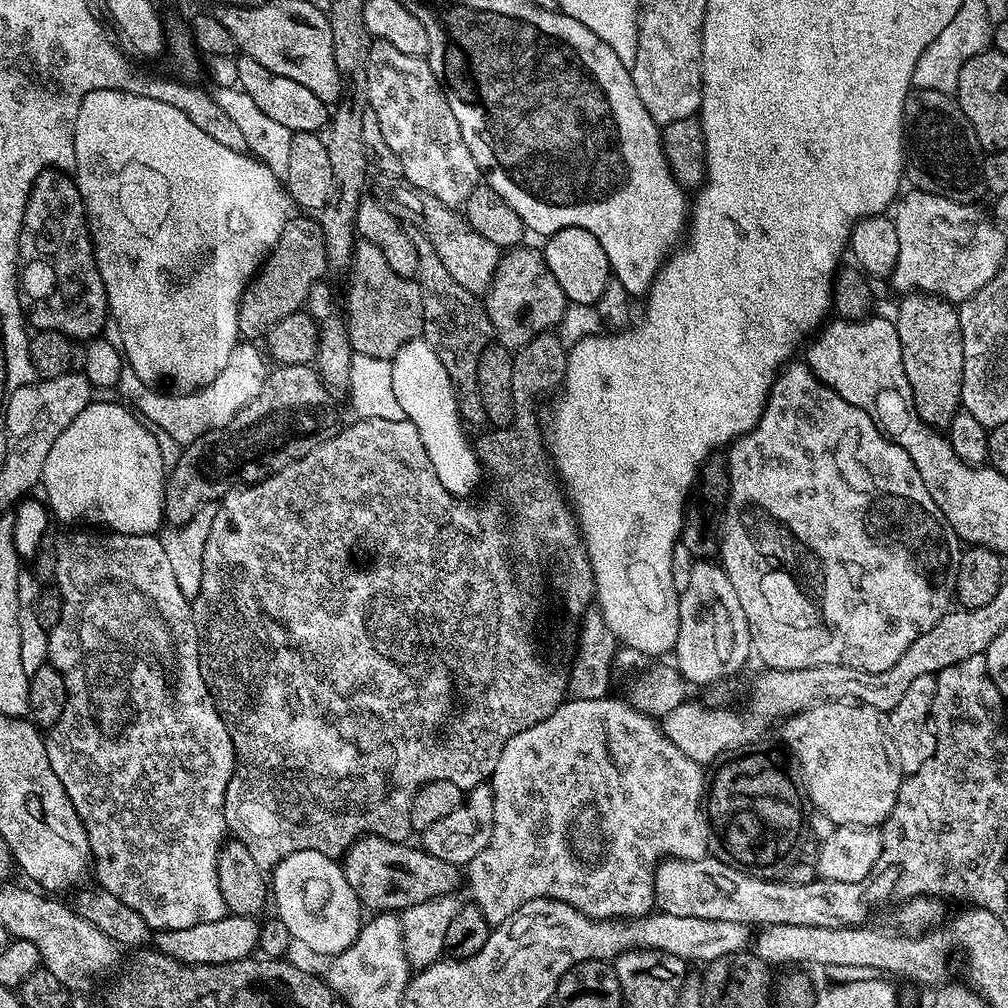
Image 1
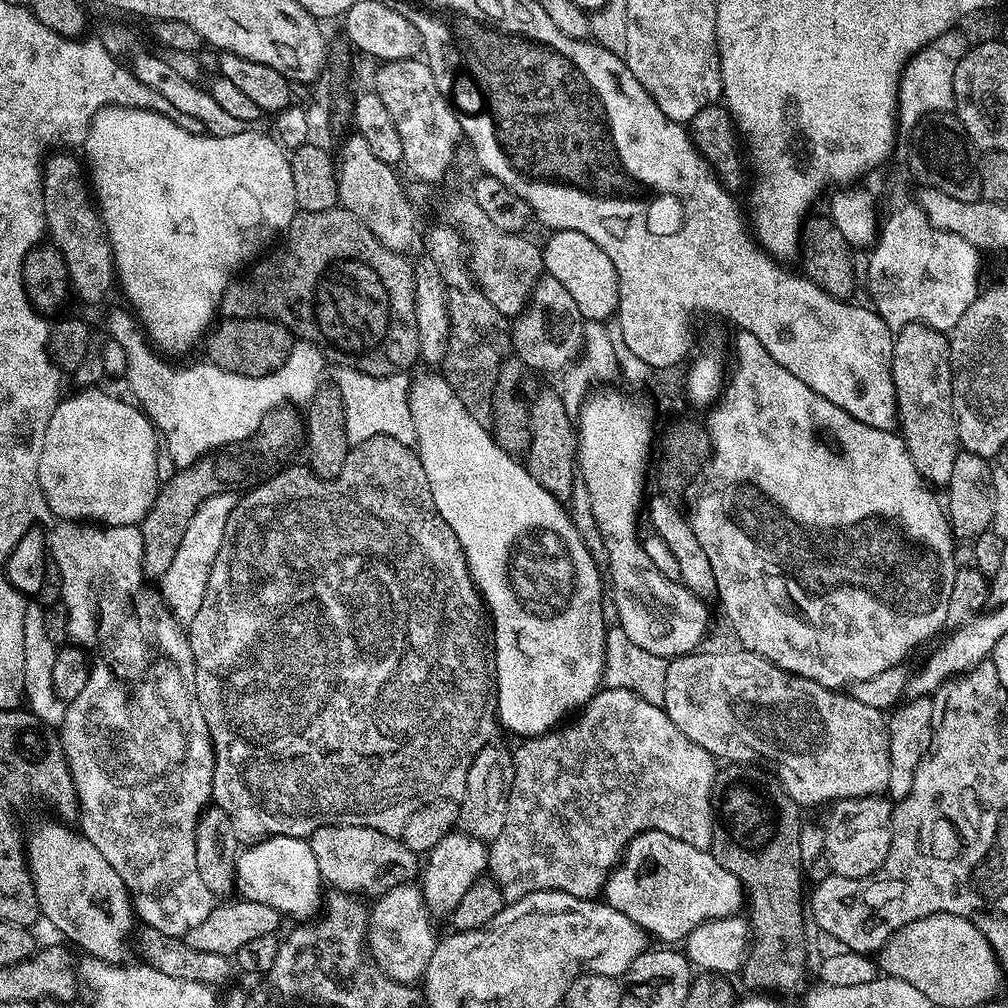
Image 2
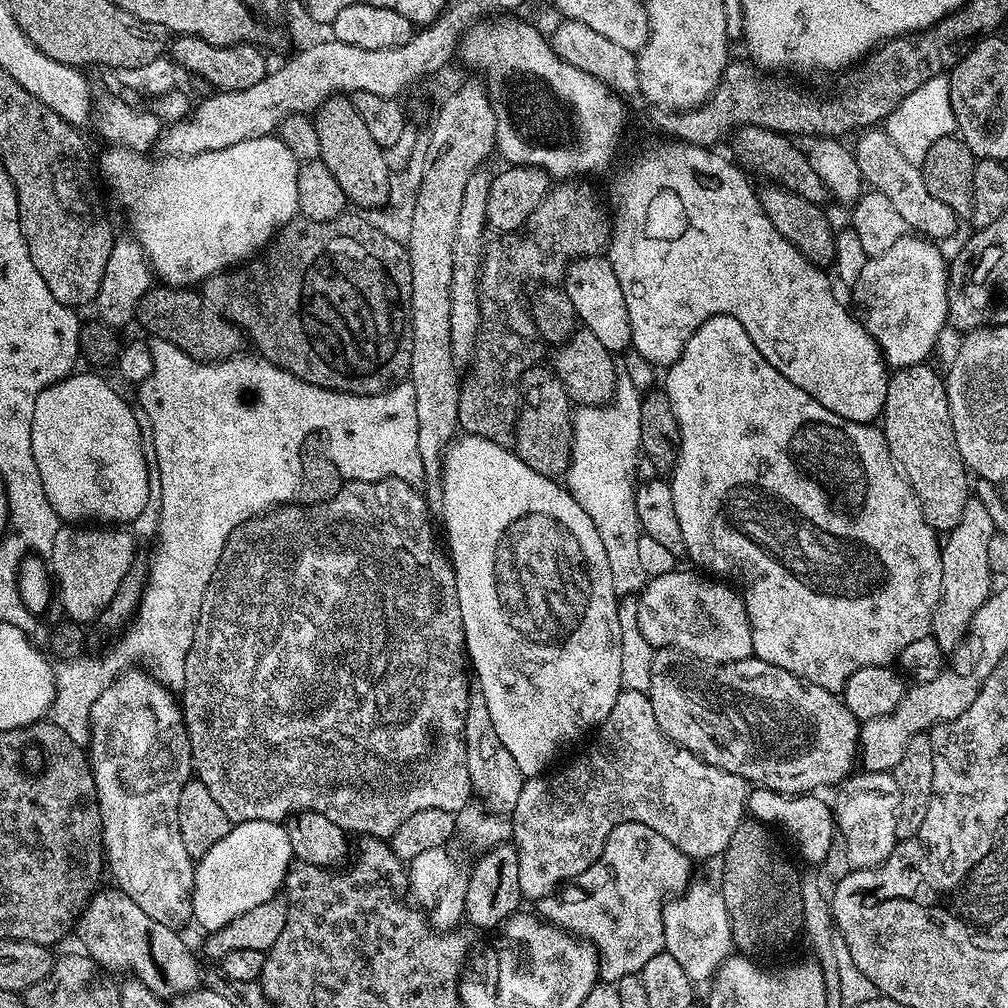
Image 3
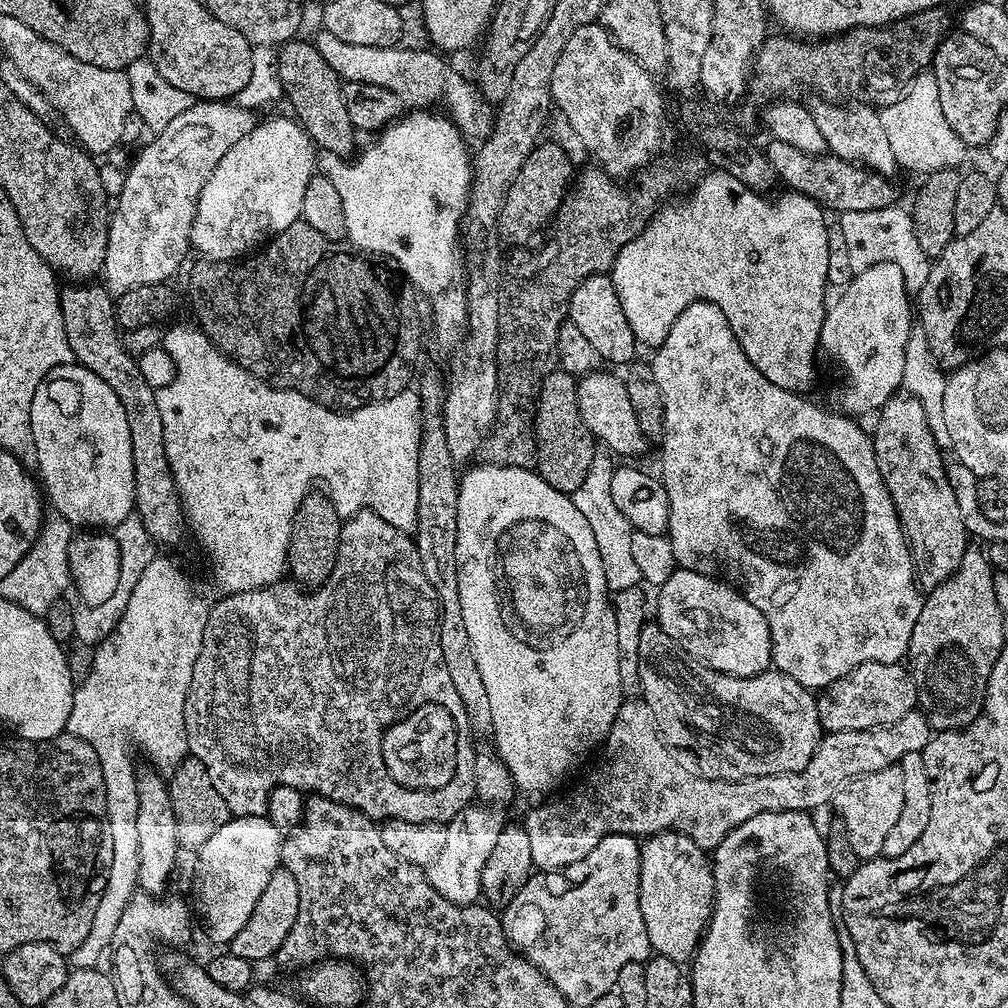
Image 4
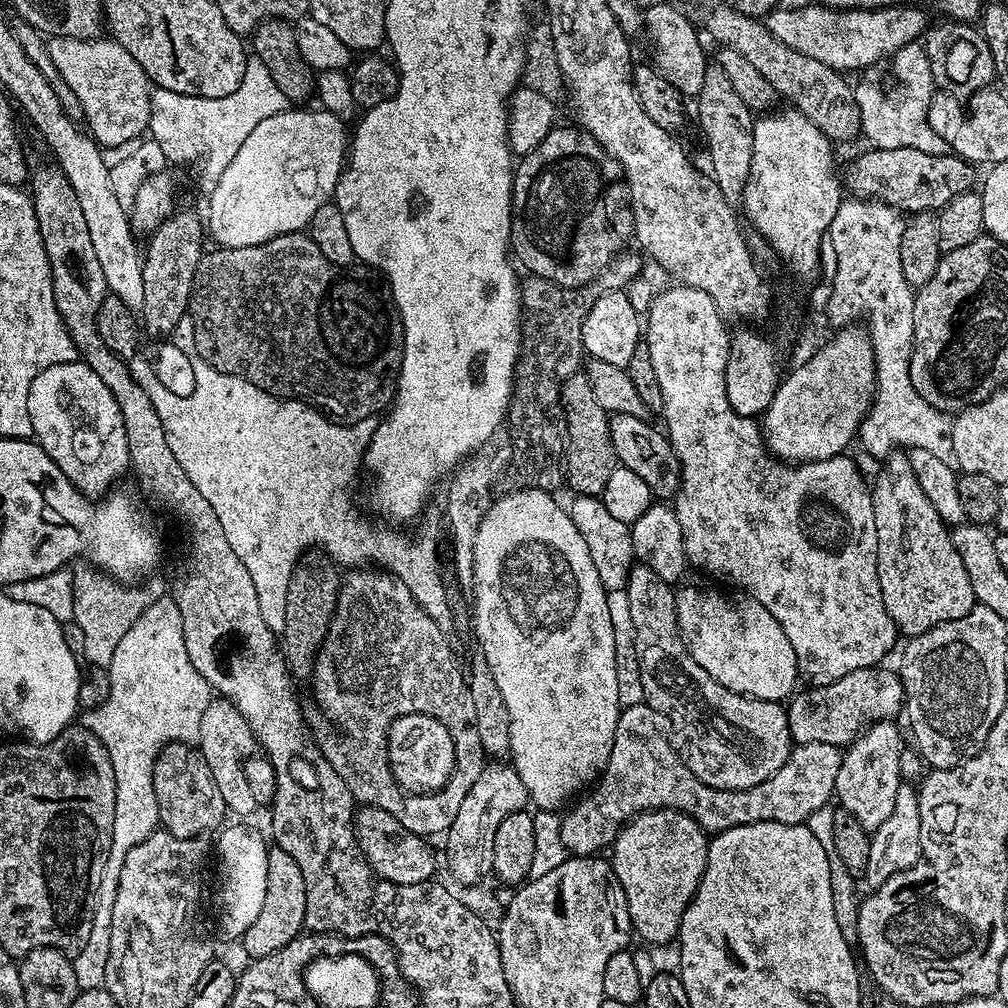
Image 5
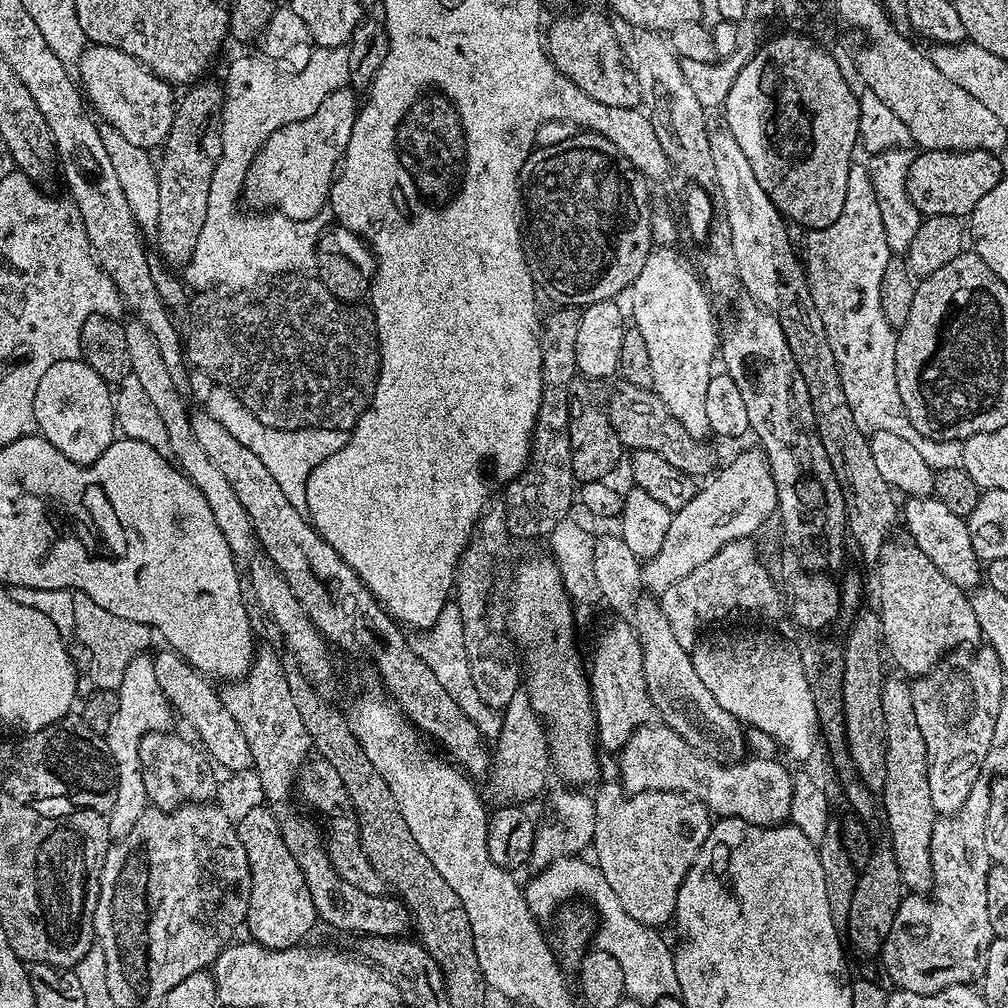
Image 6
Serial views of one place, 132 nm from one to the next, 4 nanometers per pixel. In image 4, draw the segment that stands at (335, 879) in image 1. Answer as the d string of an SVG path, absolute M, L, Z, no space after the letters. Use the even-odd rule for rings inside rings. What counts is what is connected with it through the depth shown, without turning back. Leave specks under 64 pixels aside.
M265 815L233 817L197 852L196 894L206 934L214 943L226 946L245 926L270 874L280 866L283 837Z

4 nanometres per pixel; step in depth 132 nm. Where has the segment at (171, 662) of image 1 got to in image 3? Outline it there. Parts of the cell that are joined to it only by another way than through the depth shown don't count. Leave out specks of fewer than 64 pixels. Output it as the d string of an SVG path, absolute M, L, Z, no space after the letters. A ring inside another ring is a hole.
M61 526L54 538L54 550L50 554L50 572L55 583L60 583L58 597L65 604L65 617L77 622L95 621L100 613L108 607L110 598L118 590L118 582L126 578L126 574L132 569L137 559L137 541L131 531L117 530L112 526ZM147 671L122 672L118 680L102 690L98 702L94 702L88 719L90 743L86 751L92 762L96 801L100 807L106 868L116 879L115 887L138 902L138 906L142 906L154 922L179 929L180 924L193 919L192 892L196 870L194 857L186 854L186 846L182 846L176 811L182 786L193 779L194 769L188 727L184 725L184 710L177 697L175 700L172 696L175 695Z

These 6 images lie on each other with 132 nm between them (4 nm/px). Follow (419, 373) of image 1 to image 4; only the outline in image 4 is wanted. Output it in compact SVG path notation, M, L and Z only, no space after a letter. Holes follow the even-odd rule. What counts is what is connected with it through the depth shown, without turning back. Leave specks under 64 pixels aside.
M485 462L478 464L477 468L469 467L469 472L460 476L458 494L456 569L458 598L462 598L462 619L466 621L466 630L470 633L470 646L474 650L474 662L478 662L478 674L482 674L482 683L490 697L491 739L494 741L496 753L510 770L512 780L521 793L552 792L592 751L595 753L603 745L620 709L622 685L618 622L614 618L612 601L609 599L606 574L602 570L602 558L598 554L598 542L594 542L594 530L590 530L590 522L582 518L582 510L574 506L571 495L554 490L554 486L546 483L539 472L533 469L511 468Z

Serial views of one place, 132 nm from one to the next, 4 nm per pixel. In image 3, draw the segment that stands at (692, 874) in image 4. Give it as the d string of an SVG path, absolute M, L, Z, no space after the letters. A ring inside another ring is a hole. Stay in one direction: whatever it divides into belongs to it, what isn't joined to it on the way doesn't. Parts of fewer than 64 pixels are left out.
M689 883L678 896L673 896L665 903L662 914L664 931L664 951L686 970L694 982L711 981L721 964L733 955L732 921L728 919L724 895L719 887L712 884Z

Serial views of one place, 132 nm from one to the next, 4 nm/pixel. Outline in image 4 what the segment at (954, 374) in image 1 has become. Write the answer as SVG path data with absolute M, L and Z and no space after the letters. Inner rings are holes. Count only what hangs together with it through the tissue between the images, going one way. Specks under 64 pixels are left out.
M916 396L890 397L878 409L876 418L876 432L871 433L872 445L884 485L908 537L912 563L916 565L916 582L924 590L937 588L958 570L958 562L962 562L962 554L970 546L958 498L947 480L946 460L940 457L941 445L936 443L926 410Z

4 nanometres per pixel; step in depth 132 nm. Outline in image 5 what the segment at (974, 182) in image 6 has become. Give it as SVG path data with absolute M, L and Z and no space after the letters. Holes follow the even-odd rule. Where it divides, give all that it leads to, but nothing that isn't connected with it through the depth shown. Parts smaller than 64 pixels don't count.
M869 147L868 152L856 156L842 172L842 184L853 197L880 200L904 214L932 212L946 207L958 194L973 191L978 172L963 156L955 154L926 154L922 150L899 148L882 150Z

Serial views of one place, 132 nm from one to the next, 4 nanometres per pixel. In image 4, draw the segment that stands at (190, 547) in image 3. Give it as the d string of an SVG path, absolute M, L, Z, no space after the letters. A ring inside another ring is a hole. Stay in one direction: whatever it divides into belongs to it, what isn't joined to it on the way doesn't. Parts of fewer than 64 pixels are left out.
M170 327L163 333L162 346L166 354L174 360L196 360L192 368L180 368L176 371L174 382L170 386L156 389L156 401L158 411L162 413L162 434L166 438L166 458L170 462L170 470L174 474L176 489L180 492L180 499L190 532L200 539L202 547L208 551L210 559L216 563L216 568L224 576L232 576L232 588L236 590L255 590L257 588L272 588L281 583L285 575L288 562L288 552L284 549L284 536L288 536L288 520L292 520L292 508L296 508L296 500L300 500L301 492L308 488L309 481L313 477L322 476L328 485L331 485L332 496L336 504L340 504L340 512L352 512L360 508L361 504L371 506L378 510L378 514L390 526L394 526L399 532L411 533L416 527L418 518L418 458L420 454L420 435L424 429L424 417L420 411L420 394L416 390L405 390L394 394L394 398L383 400L377 404L367 404L361 408L351 410L337 410L327 408L318 402L314 402L308 396L297 392L289 392L286 388L275 388L264 380L259 380L254 374L250 374L242 366L238 366L233 360L228 359L223 352L215 348L207 336L199 332L196 327L192 332L174 332ZM157 554L150 566L142 570L142 578L138 578L134 594L130 594L130 602L126 602L126 610L116 629L101 644L95 645L90 674L75 685L66 732L69 736L77 736L90 742L90 746L94 746L94 754L98 754L98 762L102 766L102 782L106 786L106 814L110 826L110 843L114 845L114 862L110 866L106 890L102 890L102 898L98 898L98 910L94 910L90 934L86 934L86 938L82 938L80 945L70 953L73 969L94 968L101 963L99 960L103 956L105 959L112 946L114 929L122 918L122 910L126 910L132 893L138 888L138 769L132 765L132 751L137 748L144 752L145 758L153 764L149 765L160 774L171 774L189 755L186 694L190 690L194 662L198 662L198 654L202 650L205 619L206 603L204 604L202 597L196 596L191 582L184 577L183 570L174 561L167 560L164 554Z

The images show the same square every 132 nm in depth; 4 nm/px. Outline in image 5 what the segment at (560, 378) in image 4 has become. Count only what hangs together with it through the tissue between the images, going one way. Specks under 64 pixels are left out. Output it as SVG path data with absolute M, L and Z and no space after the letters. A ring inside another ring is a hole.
M582 370L574 373L560 391L560 407L566 429L566 484L573 488L573 493L582 496L599 497L603 493L610 474L618 467L618 461L614 454L614 446L610 442L610 426L608 425L609 413L598 406L594 399L594 390L590 387L590 378Z

